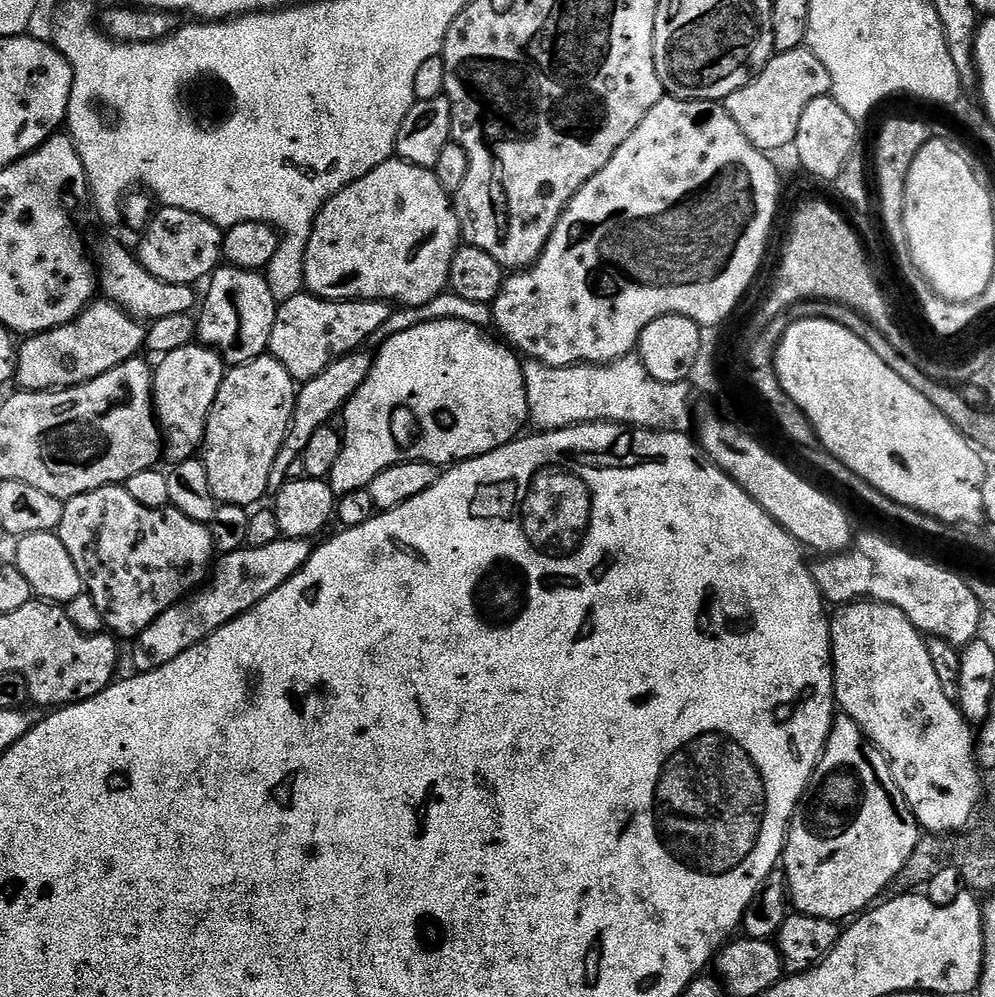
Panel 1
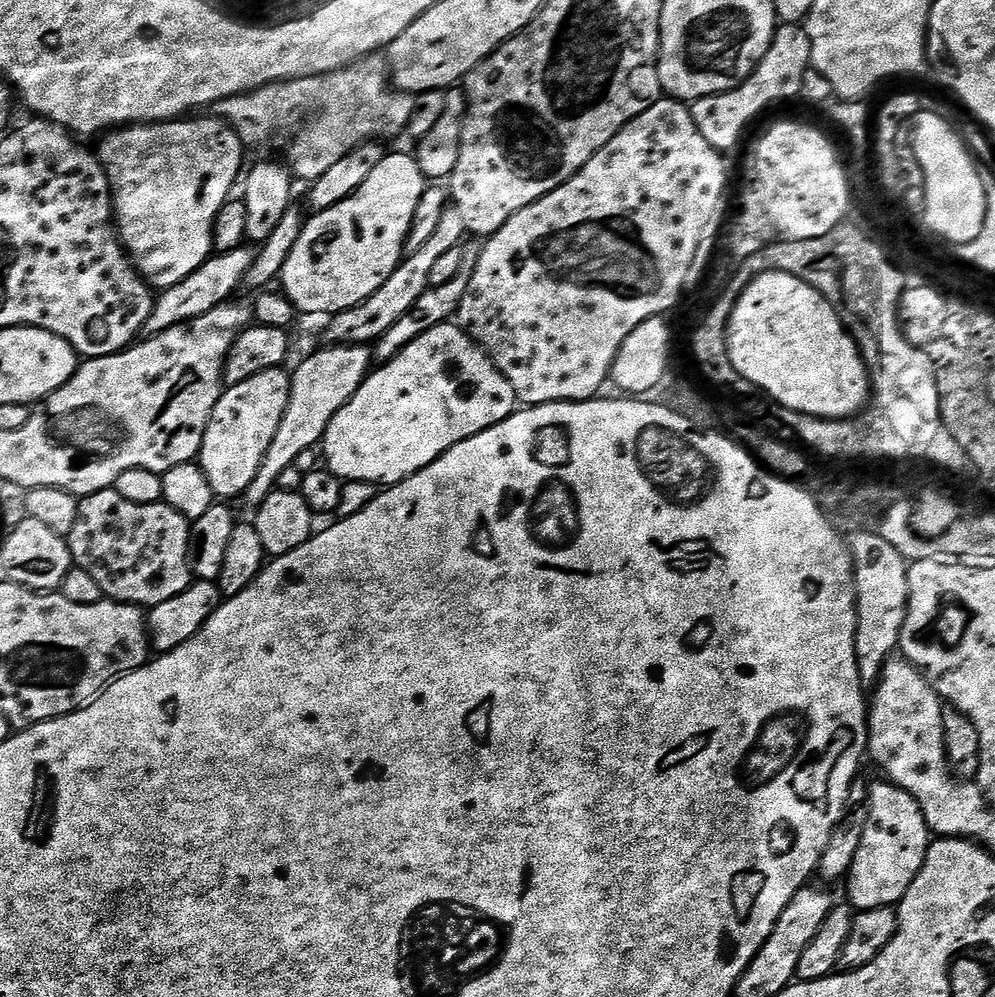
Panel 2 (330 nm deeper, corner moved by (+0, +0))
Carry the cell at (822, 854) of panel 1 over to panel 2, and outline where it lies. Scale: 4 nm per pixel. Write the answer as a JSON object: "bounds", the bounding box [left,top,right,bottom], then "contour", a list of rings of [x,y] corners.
{"bounds":[846,783,930,912],"contour":[[[883,783],[874,785],[868,792],[862,846],[858,846],[846,877],[847,903],[862,912],[899,905],[906,890],[910,890],[910,882],[918,878],[930,843],[928,823],[916,799],[897,784]]]}

